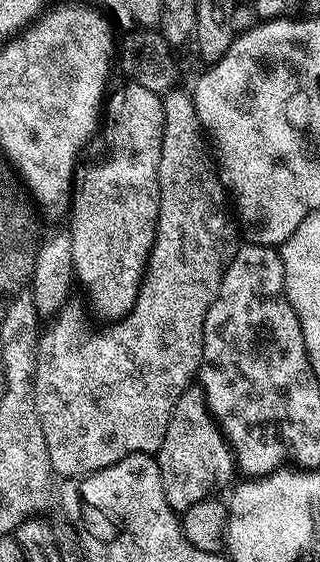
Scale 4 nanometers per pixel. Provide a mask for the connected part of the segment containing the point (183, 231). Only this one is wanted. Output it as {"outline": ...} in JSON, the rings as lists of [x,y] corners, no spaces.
{"outline":[[[174,89],[166,91],[163,96],[165,104],[165,124],[163,125],[163,149],[159,157],[159,193],[161,204],[157,214],[157,232],[153,247],[149,251],[149,261],[145,264],[145,273],[141,277],[141,288],[137,294],[135,305],[129,310],[129,314],[118,318],[110,327],[102,331],[93,331],[81,339],[81,315],[73,309],[65,309],[52,320],[49,328],[47,326],[40,332],[37,342],[37,360],[34,367],[33,399],[35,413],[38,415],[38,423],[42,427],[43,438],[46,441],[47,451],[50,454],[50,465],[52,470],[59,476],[73,475],[72,477],[86,477],[95,471],[102,471],[123,461],[128,455],[153,455],[163,445],[163,437],[167,437],[167,425],[171,421],[171,413],[175,413],[175,401],[183,397],[183,393],[198,378],[201,370],[201,358],[203,357],[203,325],[207,321],[207,309],[215,301],[219,293],[219,285],[223,281],[223,273],[231,265],[239,246],[239,227],[235,222],[234,212],[231,210],[230,200],[227,198],[227,188],[221,181],[218,168],[215,166],[214,156],[207,146],[206,136],[197,110],[193,104],[192,94],[188,90]]]}

